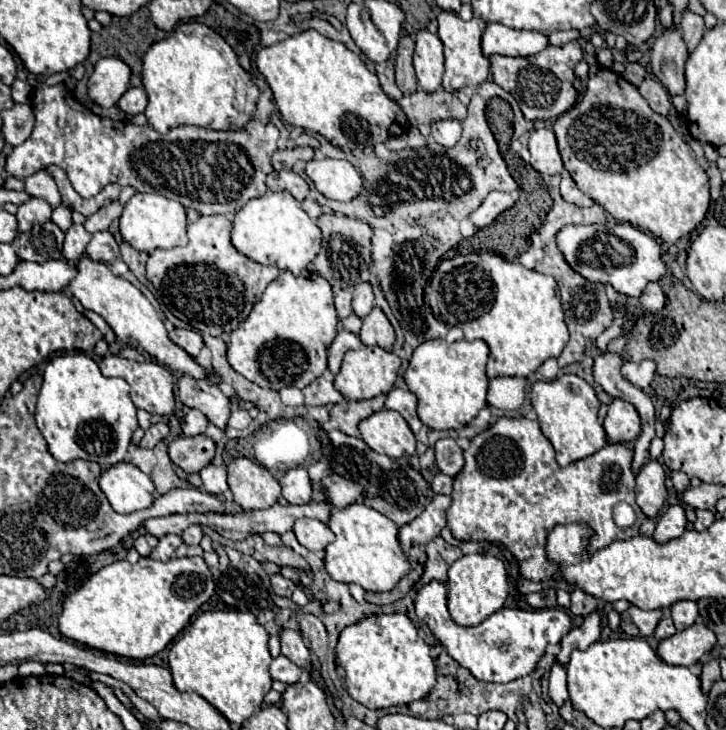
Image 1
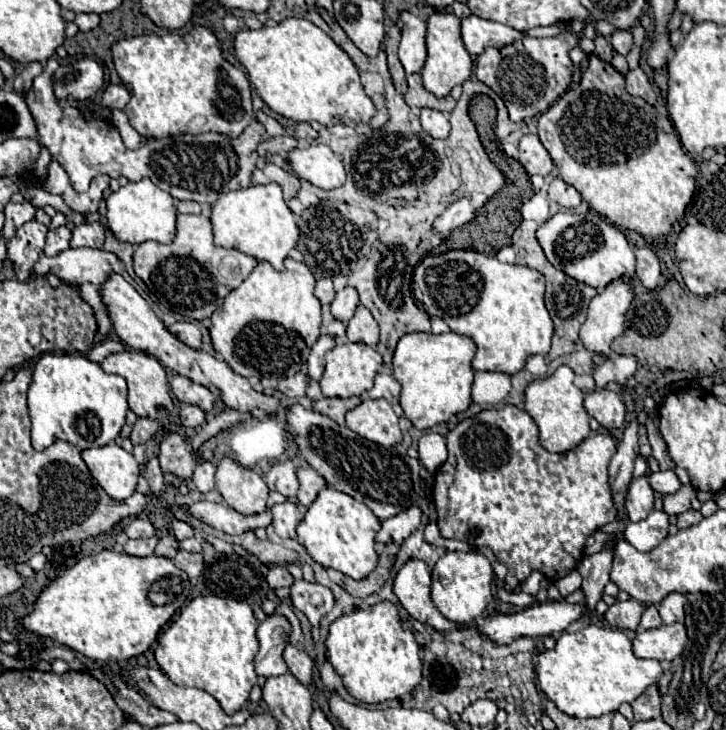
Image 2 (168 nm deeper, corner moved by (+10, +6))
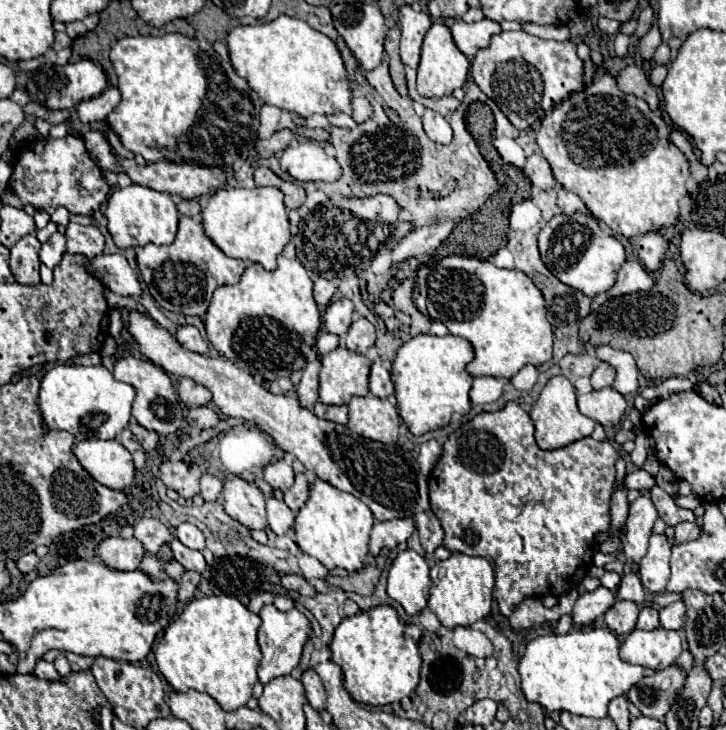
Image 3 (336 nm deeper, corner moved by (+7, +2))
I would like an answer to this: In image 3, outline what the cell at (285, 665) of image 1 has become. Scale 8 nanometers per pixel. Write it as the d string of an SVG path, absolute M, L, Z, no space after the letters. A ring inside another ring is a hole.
M264 605L262 611L260 611L260 619L262 619L262 625L258 629L258 645L260 645L264 657L258 665L258 679L260 679L260 683L266 685L268 681L272 681L276 677L290 675L290 671L294 667L298 667L302 647L308 641L308 635L312 631L312 627L310 627L308 619L298 609L282 613L274 605Z

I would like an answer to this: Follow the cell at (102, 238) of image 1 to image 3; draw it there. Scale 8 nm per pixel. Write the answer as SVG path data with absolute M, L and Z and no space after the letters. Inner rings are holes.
M68 223L66 239L68 239L68 243L66 243L68 253L72 253L72 255L76 255L76 253L82 253L86 257L102 255L104 235L94 225L82 227L82 225L76 225L76 223Z

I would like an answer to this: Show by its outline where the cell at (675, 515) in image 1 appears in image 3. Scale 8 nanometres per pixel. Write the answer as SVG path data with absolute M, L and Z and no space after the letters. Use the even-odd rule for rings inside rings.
M652 533L646 555L640 559L640 581L646 591L662 593L670 577L670 543L666 535Z

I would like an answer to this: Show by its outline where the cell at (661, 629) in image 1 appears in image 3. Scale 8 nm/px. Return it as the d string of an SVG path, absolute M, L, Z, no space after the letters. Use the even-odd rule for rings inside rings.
M642 607L640 611L640 617L638 617L638 623L636 623L636 629L656 629L660 627L660 619L658 619L658 609L656 607Z

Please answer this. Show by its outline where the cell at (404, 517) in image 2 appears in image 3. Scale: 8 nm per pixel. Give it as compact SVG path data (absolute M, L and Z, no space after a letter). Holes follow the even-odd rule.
M392 519L392 521L376 521L370 533L370 553L376 555L388 555L398 545L406 543L410 535L414 533L414 519Z

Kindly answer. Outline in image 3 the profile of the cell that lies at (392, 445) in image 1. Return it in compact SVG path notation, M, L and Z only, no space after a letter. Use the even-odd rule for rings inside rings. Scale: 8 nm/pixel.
M374 395L354 397L348 403L348 409L350 409L348 427L354 433L380 443L398 441L398 427L402 419L388 399L378 399Z

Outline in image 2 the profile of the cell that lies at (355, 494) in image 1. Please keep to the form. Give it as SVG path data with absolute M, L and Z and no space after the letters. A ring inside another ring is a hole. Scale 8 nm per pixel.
M311 467L305 469L297 469L297 479L299 479L299 493L297 493L297 501L299 507L309 507L313 503L313 499L317 497L317 493L327 485L325 479Z

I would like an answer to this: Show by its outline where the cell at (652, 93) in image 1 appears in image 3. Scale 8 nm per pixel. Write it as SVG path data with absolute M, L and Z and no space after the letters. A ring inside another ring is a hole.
M630 63L620 75L618 75L618 89L628 93L628 95L634 95L634 97L642 97L652 111L658 109L658 95L656 95L656 89L652 87L652 83L648 81L646 73L636 67L634 63Z

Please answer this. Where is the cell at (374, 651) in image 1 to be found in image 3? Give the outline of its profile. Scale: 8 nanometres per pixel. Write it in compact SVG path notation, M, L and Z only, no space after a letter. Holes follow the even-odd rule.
M378 605L346 617L334 631L330 643L332 661L344 673L344 689L354 701L366 705L390 705L408 697L420 681L420 653L412 639L404 637L398 613L390 605Z

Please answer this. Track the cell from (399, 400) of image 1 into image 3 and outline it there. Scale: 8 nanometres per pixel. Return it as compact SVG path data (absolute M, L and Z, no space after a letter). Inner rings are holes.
M376 359L372 363L372 371L370 371L370 393L374 397L380 399L388 399L394 395L394 383L390 379L390 373L384 369L382 361Z

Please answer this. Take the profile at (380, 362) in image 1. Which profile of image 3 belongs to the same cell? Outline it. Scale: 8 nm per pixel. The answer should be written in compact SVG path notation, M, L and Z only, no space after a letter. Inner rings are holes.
M338 347L322 355L320 369L320 401L326 405L348 405L352 397L368 395L368 369L372 361L360 353L352 353L348 347Z

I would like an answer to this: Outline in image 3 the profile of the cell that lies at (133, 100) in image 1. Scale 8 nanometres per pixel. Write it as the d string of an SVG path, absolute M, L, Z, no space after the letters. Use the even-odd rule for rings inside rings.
M108 87L102 95L82 101L76 111L78 117L84 125L94 123L94 121L104 121L108 117L108 113L112 113L112 109L116 109L116 105L120 103L120 91L116 87Z

